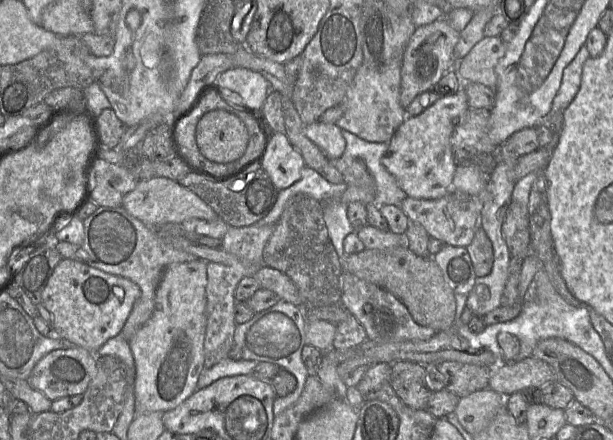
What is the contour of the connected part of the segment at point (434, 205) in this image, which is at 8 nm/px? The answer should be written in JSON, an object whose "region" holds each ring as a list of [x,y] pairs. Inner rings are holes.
{"region":[[[453,189],[438,199],[419,199],[407,196],[400,207],[409,220],[420,224],[430,237],[452,246],[467,247],[481,226],[482,201]]]}

